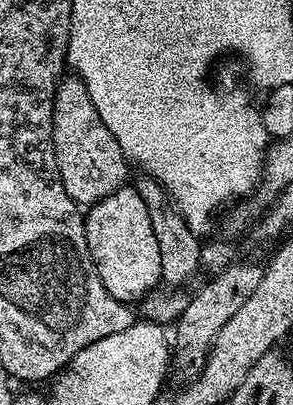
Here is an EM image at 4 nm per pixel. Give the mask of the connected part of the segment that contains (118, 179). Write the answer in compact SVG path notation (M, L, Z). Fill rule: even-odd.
M65 76L57 83L53 97L53 147L63 188L67 188L67 196L71 196L78 207L94 206L126 185L131 163L123 148L119 148L119 140L111 136L111 128L107 128L99 112L95 112L95 104L91 104L91 96L79 77Z

